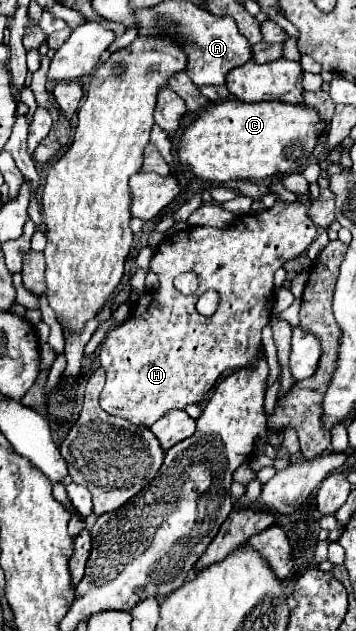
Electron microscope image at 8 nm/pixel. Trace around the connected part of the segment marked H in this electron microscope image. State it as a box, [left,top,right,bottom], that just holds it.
[99,199,317,427]

